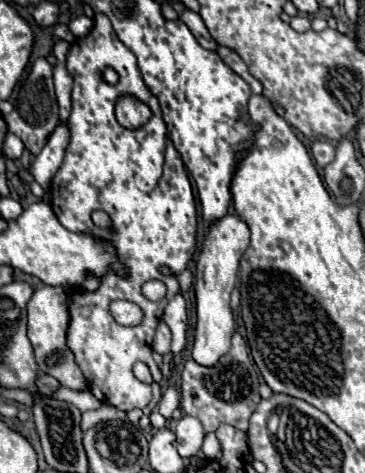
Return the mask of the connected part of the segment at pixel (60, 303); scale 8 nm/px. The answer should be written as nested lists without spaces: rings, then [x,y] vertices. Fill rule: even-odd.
[[[42,286],[34,290],[28,302],[28,338],[36,354],[36,364],[42,372],[54,376],[62,386],[72,390],[84,390],[86,380],[74,360],[74,354],[66,346],[66,330],[68,330],[68,290],[54,286]]]

